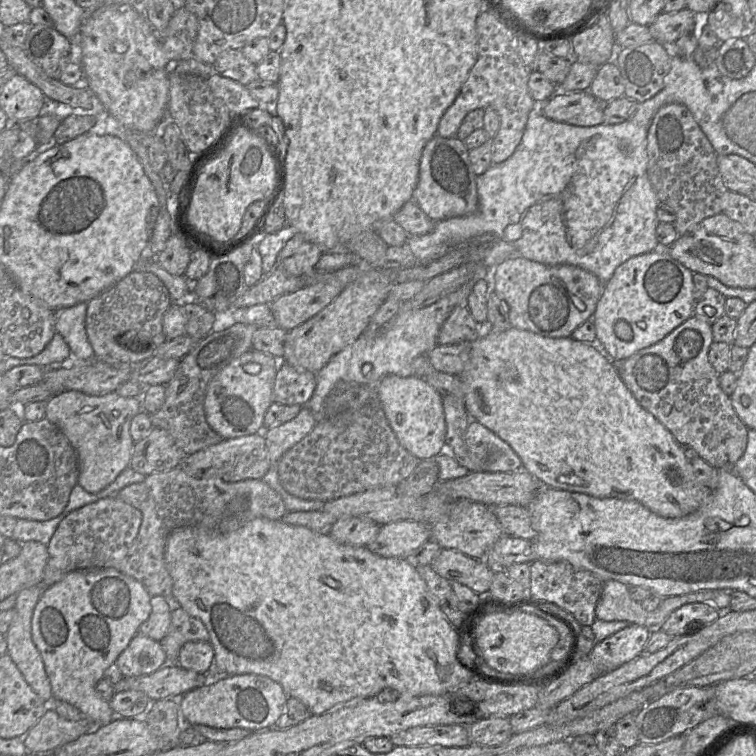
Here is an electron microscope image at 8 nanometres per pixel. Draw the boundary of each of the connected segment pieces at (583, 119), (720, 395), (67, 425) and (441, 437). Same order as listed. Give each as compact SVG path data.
M558 91L539 108L547 118L556 122L583 127L604 123L602 102L589 91Z
M693 314L689 319L683 322L680 326L676 327L673 331L671 331L665 338L661 341L655 343L654 345L642 349L629 358L623 360L622 362L614 362L617 364L616 369L621 380L624 382L628 390L635 397L637 402L649 413L651 413L667 430L671 432L677 442L681 445L688 445L693 448L699 457L703 458L707 463L716 469L724 469L724 468L732 468L735 463L739 460L739 458L745 452L747 446L747 438L748 438L748 428L747 426L740 420L738 415L736 414L730 397L726 395L720 387L719 384L719 374L712 367L711 363L708 359L708 351L711 343L713 342L712 335L712 327L707 322L703 321L695 314Z
M70 390L47 401L45 418L64 433L75 449L79 465L77 484L84 490L90 493L103 490L130 465L134 446L130 423L141 410L141 398L123 397L116 391L92 396Z
M387 375L375 386L377 398L398 442L419 460L435 457L446 451L446 422L443 396L424 378Z

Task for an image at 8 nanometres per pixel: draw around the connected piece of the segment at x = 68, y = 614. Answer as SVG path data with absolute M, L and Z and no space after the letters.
M114 568L71 571L43 589L31 619L31 638L51 685L52 701L71 704L95 726L105 725L116 717L110 703L97 695L95 685L127 647L140 625L148 619L150 598L151 595L140 582Z

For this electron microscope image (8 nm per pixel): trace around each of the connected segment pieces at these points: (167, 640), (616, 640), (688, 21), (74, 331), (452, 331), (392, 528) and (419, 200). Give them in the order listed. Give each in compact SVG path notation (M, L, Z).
M173 605L169 630L159 641L166 653L167 663L177 664L179 651L186 642L209 640L209 632L201 620L189 615L180 606Z
M630 624L615 634L597 642L589 654L601 674L613 671L644 653L651 630Z
M688 8L673 13L662 12L649 25L649 29L655 41L670 47L694 21L698 20L701 20L701 16Z
M87 303L54 310L55 330L69 346L72 359L96 360L85 328Z
M466 306L456 307L443 323L438 334L438 345L471 342L477 339L487 326L479 324Z
M402 520L380 526L378 535L366 547L382 557L405 558L430 538L429 525Z
M436 134L425 145L419 162L419 177L413 192L413 200L421 210L434 222L444 219L465 216L474 213L478 207L477 175L472 170L468 149L457 136L444 138Z

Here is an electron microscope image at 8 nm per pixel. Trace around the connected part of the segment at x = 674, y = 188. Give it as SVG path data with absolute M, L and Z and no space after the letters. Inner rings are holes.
M670 103L657 111L648 131L647 154L648 178L657 194L659 203L664 202L675 211L676 220L673 225L678 236L689 234L705 218L722 213L723 196L728 189L718 169L718 154L686 106Z

